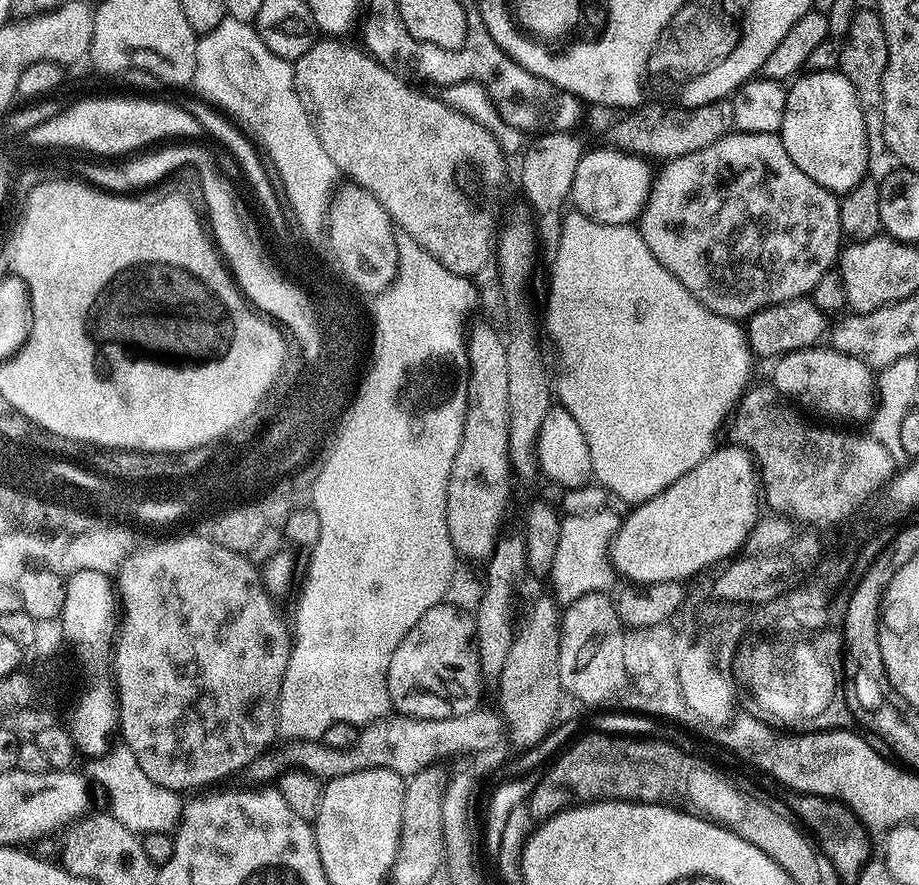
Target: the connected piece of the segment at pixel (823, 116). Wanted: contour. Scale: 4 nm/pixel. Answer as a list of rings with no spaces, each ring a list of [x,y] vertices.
[[[808,70],[791,81],[786,98],[786,118],[782,118],[778,135],[786,146],[786,154],[794,158],[794,166],[798,166],[802,174],[810,174],[810,178],[814,178],[818,186],[843,194],[858,186],[860,180],[865,179],[867,172],[864,171],[867,170],[870,159],[866,122],[862,118],[854,86],[850,86],[848,79],[839,70],[830,72]]]

